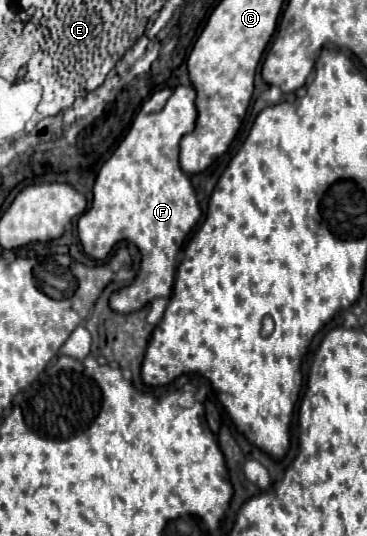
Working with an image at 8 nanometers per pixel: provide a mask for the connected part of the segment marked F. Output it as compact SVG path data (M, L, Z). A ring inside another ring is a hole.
M175 86L155 92L139 110L137 118L133 120L129 132L119 142L111 158L101 166L97 172L95 184L93 184L93 204L89 210L85 210L77 220L77 232L79 240L83 244L83 250L92 259L106 260L119 240L131 240L139 252L141 252L141 268L133 280L133 284L119 288L111 294L111 308L121 314L135 312L149 304L153 298L169 296L175 276L175 262L177 254L183 246L183 240L191 232L191 228L201 218L201 210L197 204L195 190L191 186L189 176L179 168L179 142L185 134L189 134L195 128L195 90L193 86Z

